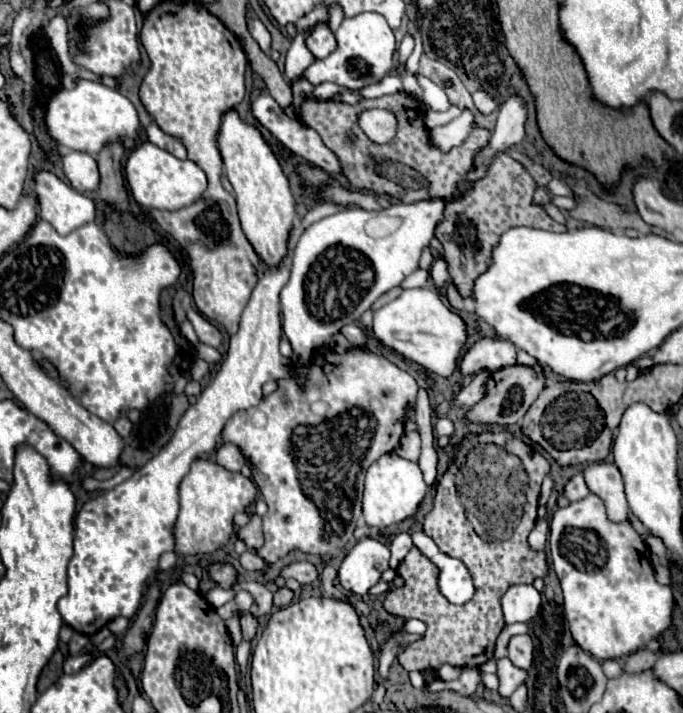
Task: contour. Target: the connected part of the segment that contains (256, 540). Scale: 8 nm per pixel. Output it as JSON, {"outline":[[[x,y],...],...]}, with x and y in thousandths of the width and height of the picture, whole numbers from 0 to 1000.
{"outline":[[[373,721],[370,729],[347,746],[347,755],[359,760],[365,771],[379,771],[385,766],[385,743],[382,743],[382,727]]]}

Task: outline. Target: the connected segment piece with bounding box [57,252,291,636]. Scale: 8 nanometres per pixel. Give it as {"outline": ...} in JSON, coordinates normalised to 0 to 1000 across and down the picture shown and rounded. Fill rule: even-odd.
{"outline":[[[426,353],[406,373],[391,376],[376,393],[318,527],[294,550],[294,561],[288,558],[265,583],[247,623],[192,670],[130,701],[110,724],[110,777],[101,788],[101,833],[83,847],[95,875],[107,884],[133,892],[160,870],[171,864],[192,867],[201,858],[215,813],[233,802],[233,780],[253,771],[250,741],[262,721],[259,687],[280,648],[315,631],[324,600],[347,575],[382,564],[382,541],[391,533],[411,533],[426,525],[426,505],[408,494],[406,482],[411,474],[408,410],[420,398],[423,381]]]}

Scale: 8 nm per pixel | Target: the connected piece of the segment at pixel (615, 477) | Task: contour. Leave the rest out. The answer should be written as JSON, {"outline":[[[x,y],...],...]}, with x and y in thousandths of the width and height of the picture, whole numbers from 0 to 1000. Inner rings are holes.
{"outline":[[[865,648],[854,659],[854,670],[862,682],[862,687],[886,704],[889,724],[903,732],[903,729],[918,729],[918,701],[915,701],[915,687],[912,687],[912,670],[909,662],[900,651],[895,648]]]}

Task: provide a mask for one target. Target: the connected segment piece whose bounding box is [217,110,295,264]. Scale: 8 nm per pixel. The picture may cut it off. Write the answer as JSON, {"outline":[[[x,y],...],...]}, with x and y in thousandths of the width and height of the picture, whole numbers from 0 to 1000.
{"outline":[[[347,154],[327,160],[318,205],[327,222],[327,241],[332,244],[344,266],[347,295],[362,337],[370,342],[382,365],[388,365],[391,370],[406,370],[406,365],[411,365],[411,359],[417,359],[420,353],[423,320],[429,317],[432,306],[432,283],[426,275],[423,252],[414,244],[403,213],[385,194],[382,182],[370,174],[356,171]]]}

